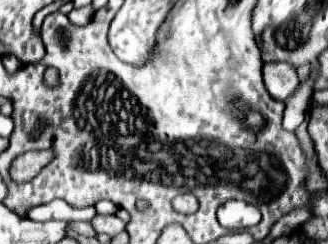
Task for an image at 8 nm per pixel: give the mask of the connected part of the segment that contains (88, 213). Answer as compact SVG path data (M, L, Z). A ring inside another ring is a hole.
M55 199L47 204L28 210L27 217L36 221L63 220L90 222L96 215L94 206L72 208L62 199Z

